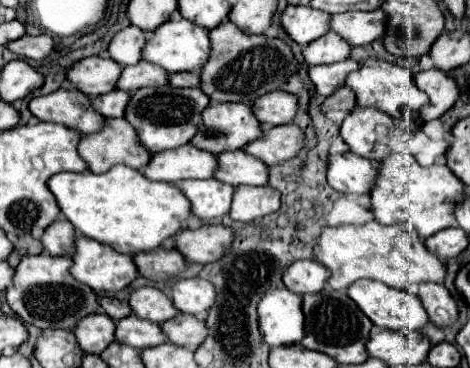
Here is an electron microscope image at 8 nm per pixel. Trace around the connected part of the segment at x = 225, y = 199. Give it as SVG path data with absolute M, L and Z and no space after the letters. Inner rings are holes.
M210 178L210 180L186 180L180 184L180 190L192 202L192 214L202 220L210 220L230 212L236 188L216 178Z

